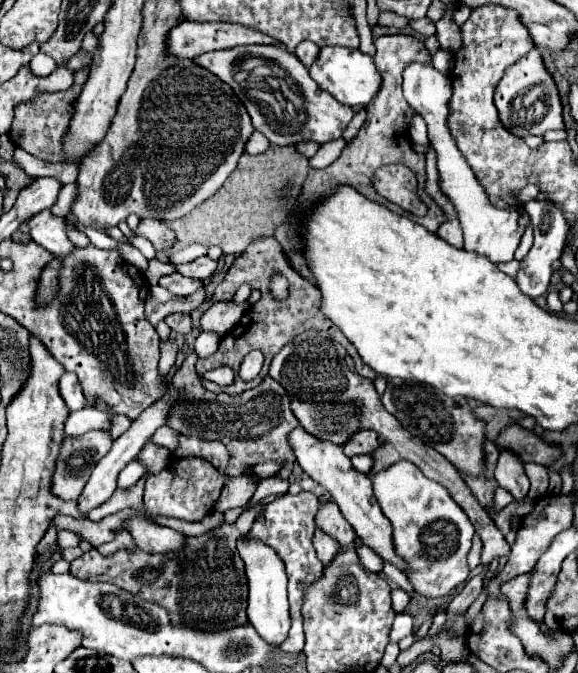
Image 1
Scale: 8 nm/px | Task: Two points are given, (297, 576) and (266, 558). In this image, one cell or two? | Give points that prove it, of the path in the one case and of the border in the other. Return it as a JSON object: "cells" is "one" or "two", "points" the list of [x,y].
{"cells":"two","points":[[248,533],[250,537],[261,539],[270,547],[273,547],[273,550],[276,550],[277,554],[282,558],[288,578],[287,594],[291,615]]}

